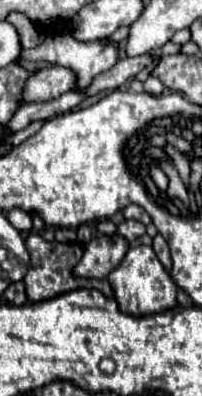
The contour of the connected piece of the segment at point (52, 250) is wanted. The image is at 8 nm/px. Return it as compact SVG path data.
M31 232L25 240L25 246L31 254L31 264L29 264L29 272L25 274L23 282L27 288L27 298L31 302L39 302L39 300L47 300L53 298L57 294L69 292L69 290L77 290L77 288L99 288L105 296L111 296L111 286L109 282L103 280L83 280L79 276L75 276L73 268L79 264L81 256L83 256L83 246L79 242L47 242L43 236Z

